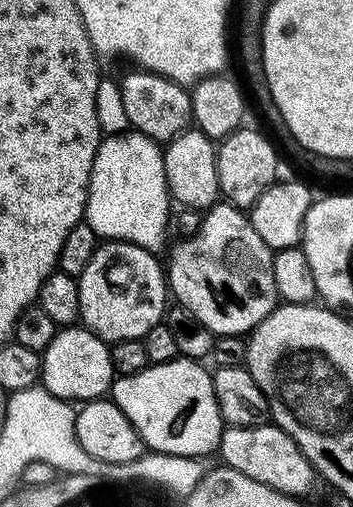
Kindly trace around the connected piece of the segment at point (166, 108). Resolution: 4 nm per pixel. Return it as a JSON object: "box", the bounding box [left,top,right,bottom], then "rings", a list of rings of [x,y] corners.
{"box":[118,68,192,144],"rings":[[[138,68],[133,72],[135,74],[126,74],[120,78],[118,88],[129,125],[137,133],[148,136],[153,142],[165,144],[173,140],[177,134],[191,129],[192,104],[190,90],[187,87],[173,82],[171,78],[165,78],[163,74],[153,74],[150,70]]]}

